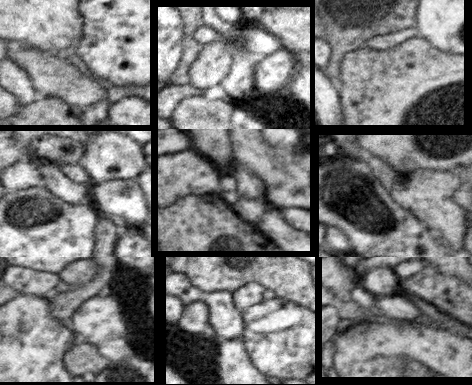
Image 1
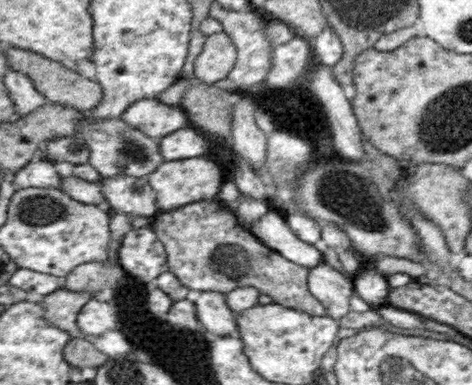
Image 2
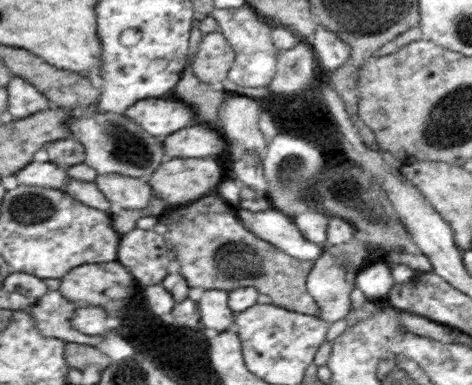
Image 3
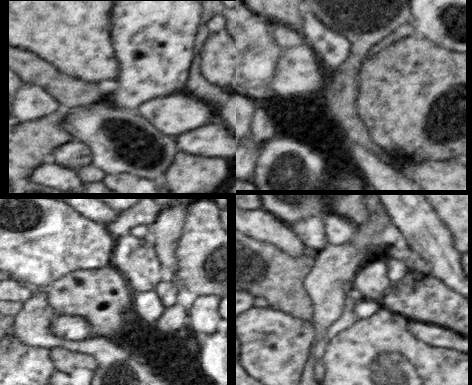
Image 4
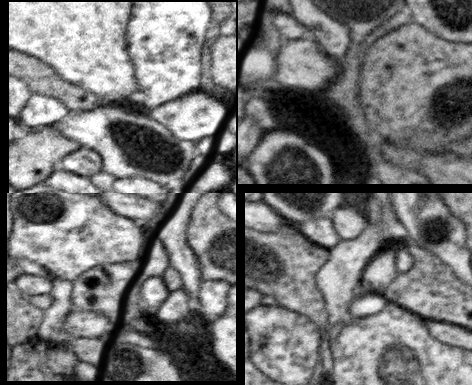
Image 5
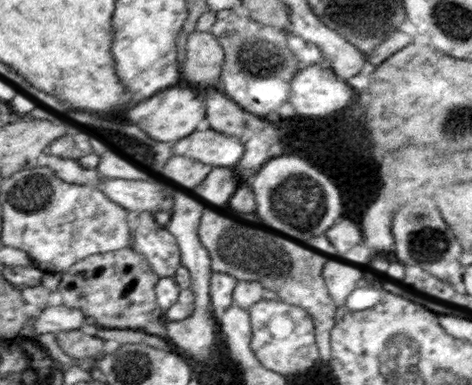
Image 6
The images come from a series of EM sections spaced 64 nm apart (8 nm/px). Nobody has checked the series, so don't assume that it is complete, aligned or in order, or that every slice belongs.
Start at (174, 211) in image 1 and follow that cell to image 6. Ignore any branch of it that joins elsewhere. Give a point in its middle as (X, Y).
(284, 255)

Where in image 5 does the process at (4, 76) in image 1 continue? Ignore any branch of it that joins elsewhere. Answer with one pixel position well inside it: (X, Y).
(44, 110)

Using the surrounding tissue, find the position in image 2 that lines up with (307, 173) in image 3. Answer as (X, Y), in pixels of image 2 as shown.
(304, 175)

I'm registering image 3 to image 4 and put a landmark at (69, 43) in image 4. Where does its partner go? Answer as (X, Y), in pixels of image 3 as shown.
(61, 42)

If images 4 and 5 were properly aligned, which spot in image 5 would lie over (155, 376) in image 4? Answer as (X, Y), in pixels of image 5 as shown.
(159, 361)

